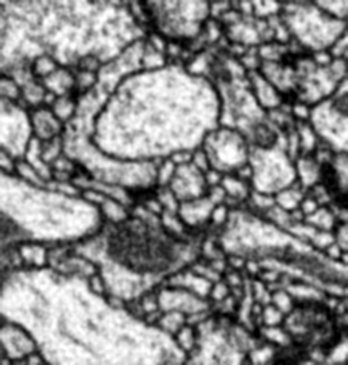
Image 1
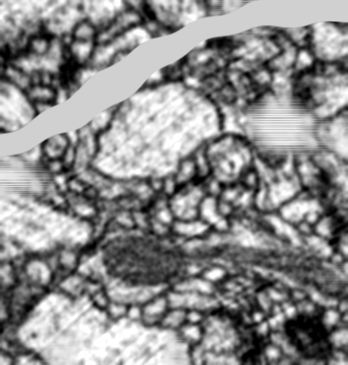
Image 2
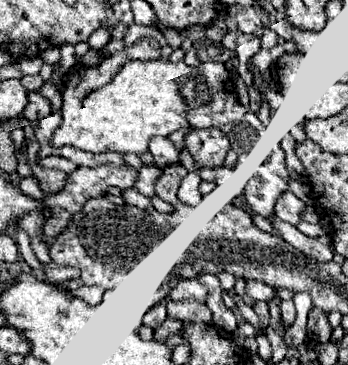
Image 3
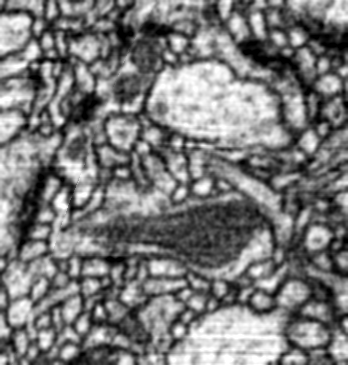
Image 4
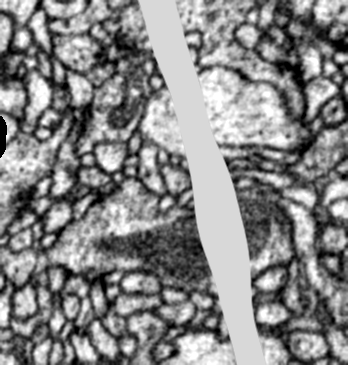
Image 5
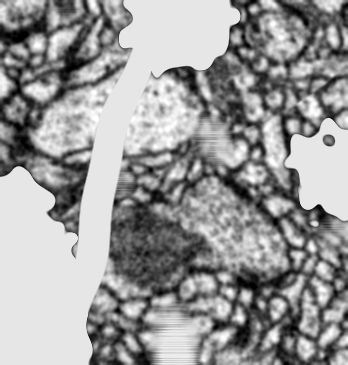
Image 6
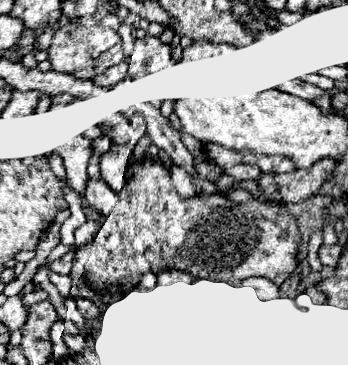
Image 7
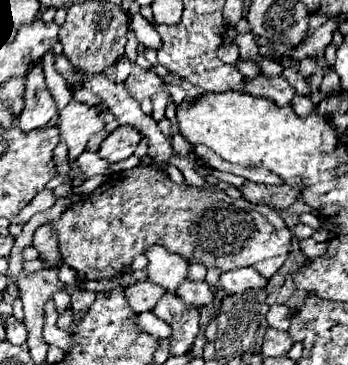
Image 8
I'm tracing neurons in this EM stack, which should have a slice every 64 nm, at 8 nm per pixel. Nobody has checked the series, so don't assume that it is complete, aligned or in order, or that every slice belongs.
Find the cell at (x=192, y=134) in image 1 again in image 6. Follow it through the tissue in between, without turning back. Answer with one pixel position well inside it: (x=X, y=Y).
(x=161, y=111)

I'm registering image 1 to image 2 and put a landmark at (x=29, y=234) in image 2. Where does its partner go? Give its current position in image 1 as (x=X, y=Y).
(x=21, y=219)

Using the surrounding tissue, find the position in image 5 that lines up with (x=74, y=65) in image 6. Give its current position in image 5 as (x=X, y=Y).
(x=284, y=66)

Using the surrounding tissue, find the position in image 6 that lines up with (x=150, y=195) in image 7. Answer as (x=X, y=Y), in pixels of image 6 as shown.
(x=210, y=197)

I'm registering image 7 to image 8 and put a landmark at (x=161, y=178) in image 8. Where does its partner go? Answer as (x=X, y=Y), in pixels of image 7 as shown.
(x=165, y=176)

